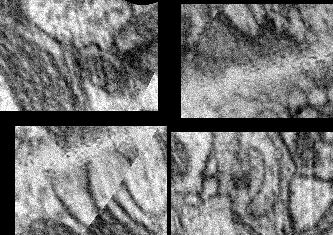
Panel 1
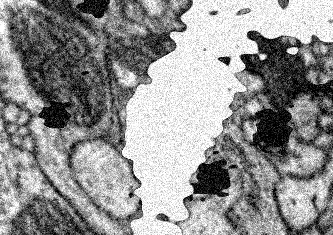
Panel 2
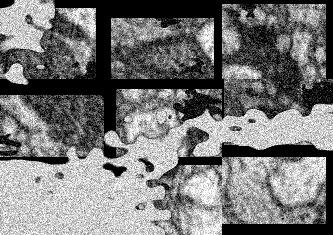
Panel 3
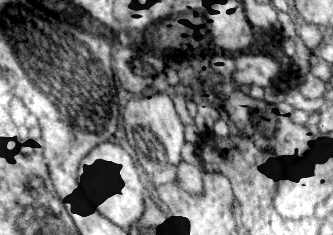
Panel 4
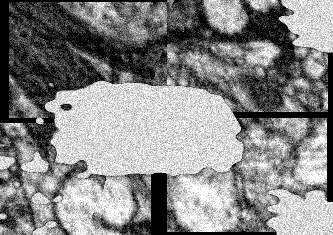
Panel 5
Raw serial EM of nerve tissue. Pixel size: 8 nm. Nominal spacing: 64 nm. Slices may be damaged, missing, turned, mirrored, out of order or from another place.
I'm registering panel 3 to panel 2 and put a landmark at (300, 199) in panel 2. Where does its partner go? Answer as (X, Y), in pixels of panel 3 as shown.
(291, 184)

